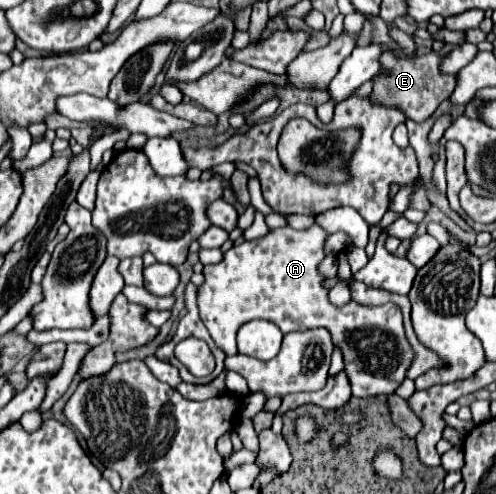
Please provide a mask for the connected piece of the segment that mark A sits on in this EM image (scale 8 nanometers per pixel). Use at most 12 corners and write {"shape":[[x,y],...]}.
{"shape":[[274,229],[204,269],[200,317],[236,355],[238,327],[324,327],[354,397],[406,379],[394,303],[328,301],[326,233]]}

